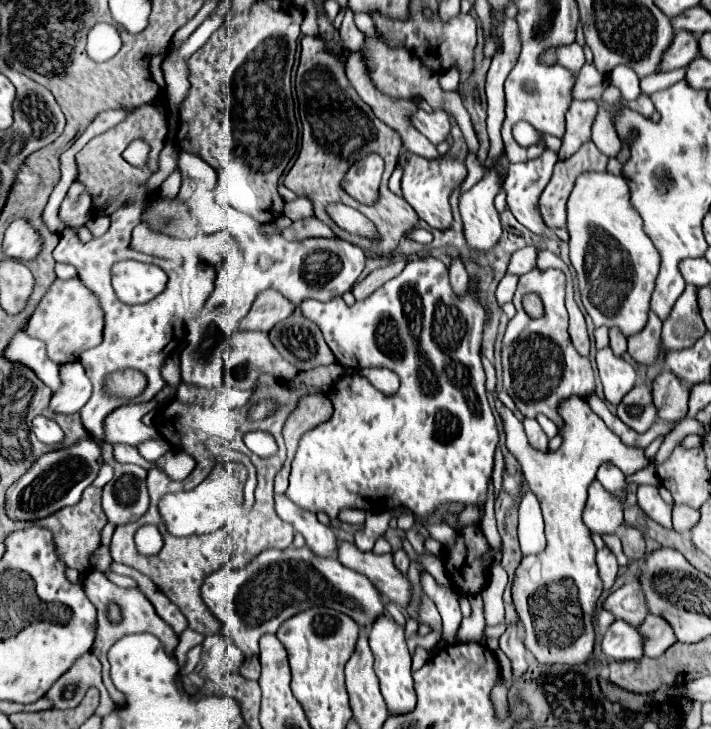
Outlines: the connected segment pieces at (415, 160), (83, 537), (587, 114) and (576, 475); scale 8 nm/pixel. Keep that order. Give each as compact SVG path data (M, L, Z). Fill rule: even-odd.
M404 152L404 154L398 156L398 164L402 166L402 172L404 172L404 176L402 176L404 198L414 208L414 212L418 214L418 218L424 220L430 228L438 228L438 230L450 228L450 224L452 224L450 194L468 176L464 160L452 158L450 154L444 154L440 158L428 160L428 158L420 158L420 156L412 154L412 152ZM402 156L404 156L404 162L402 162Z
M64 508L64 512L56 512L44 520L38 520L36 524L42 528L48 528L52 532L54 546L58 548L58 554L60 554L60 560L64 562L64 566L74 568L80 574L86 574L92 570L90 556L100 546L100 532L106 526L102 508Z
M572 102L570 110L566 112L566 134L562 138L562 146L558 150L558 160L570 158L584 142L590 140L592 116L596 114L596 102Z
M570 396L558 404L564 424L558 428L562 446L556 452L532 448L520 420L504 404L496 402L496 412L504 422L506 448L518 460L528 488L542 504L548 538L544 552L522 558L512 580L512 600L526 630L524 644L542 664L582 664L590 658L594 648L592 614L602 594L602 580L596 568L596 546L590 538L590 530L582 522L586 490L594 482L596 470L606 462L630 476L646 468L648 460L644 450L622 444L580 396Z

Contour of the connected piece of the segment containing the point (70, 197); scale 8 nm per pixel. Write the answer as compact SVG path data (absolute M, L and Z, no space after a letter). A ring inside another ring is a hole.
M78 180L72 182L72 186L70 186L62 206L60 206L60 212L58 212L60 220L66 226L78 228L78 226L86 224L90 212L92 212L92 198L90 198L90 194L86 192L82 182L78 182Z

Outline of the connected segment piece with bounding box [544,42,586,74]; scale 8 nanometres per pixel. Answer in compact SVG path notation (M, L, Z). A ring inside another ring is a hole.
M574 42L570 46L564 48L556 48L556 52L544 52L544 62L546 64L562 64L564 68L568 68L572 74L580 72L580 68L584 66L584 50Z

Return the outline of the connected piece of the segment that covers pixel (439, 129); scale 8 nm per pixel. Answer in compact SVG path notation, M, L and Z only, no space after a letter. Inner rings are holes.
M416 110L410 116L410 124L424 134L432 144L444 142L450 134L450 118L444 116L444 112L424 112L424 110Z

